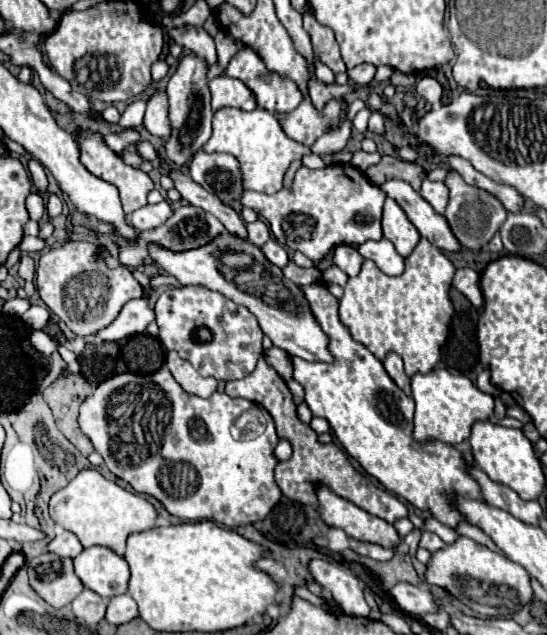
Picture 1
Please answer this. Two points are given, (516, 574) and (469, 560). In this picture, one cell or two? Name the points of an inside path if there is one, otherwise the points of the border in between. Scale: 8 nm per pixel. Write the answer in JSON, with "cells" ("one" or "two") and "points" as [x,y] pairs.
{"cells":"one","points":[[482,565]]}

